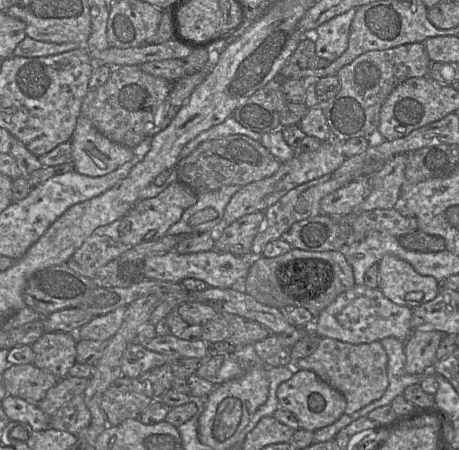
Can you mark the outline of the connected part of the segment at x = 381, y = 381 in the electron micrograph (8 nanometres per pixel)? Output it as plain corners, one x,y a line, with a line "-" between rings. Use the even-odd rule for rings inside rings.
319,337
315,352
296,362
298,369
314,372
345,397
347,415
357,412
384,395
388,387
387,364
388,357
380,342
349,344
328,337

